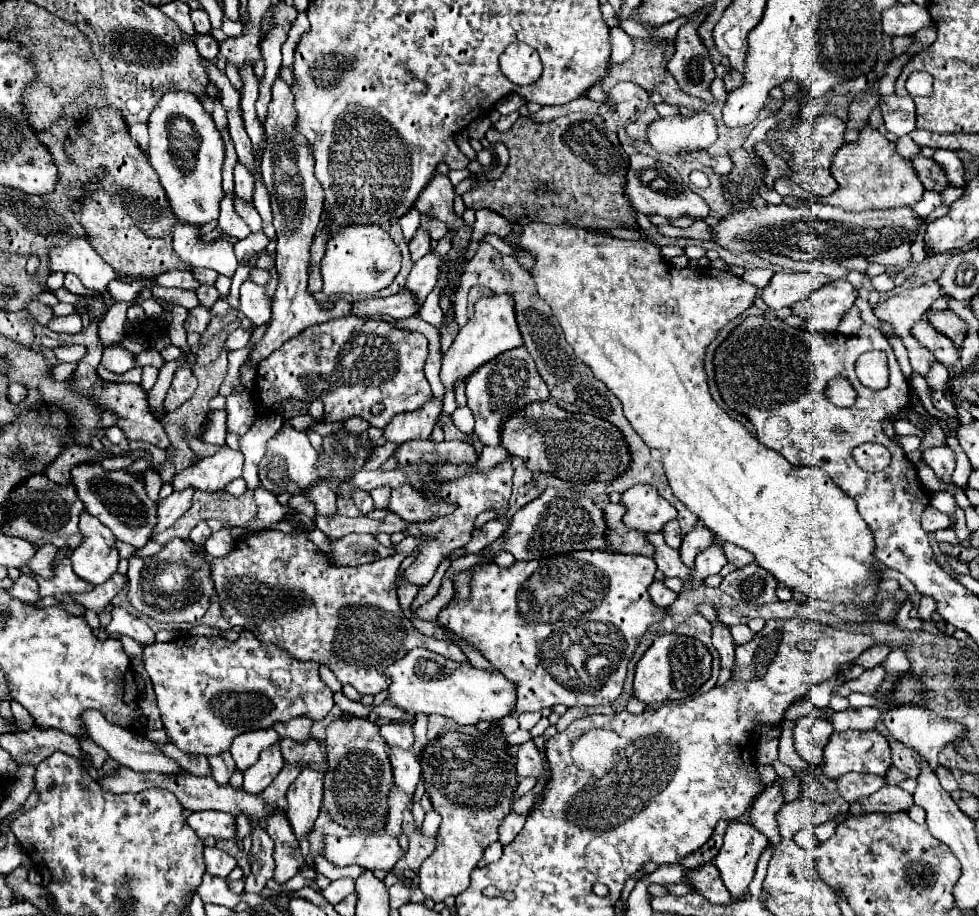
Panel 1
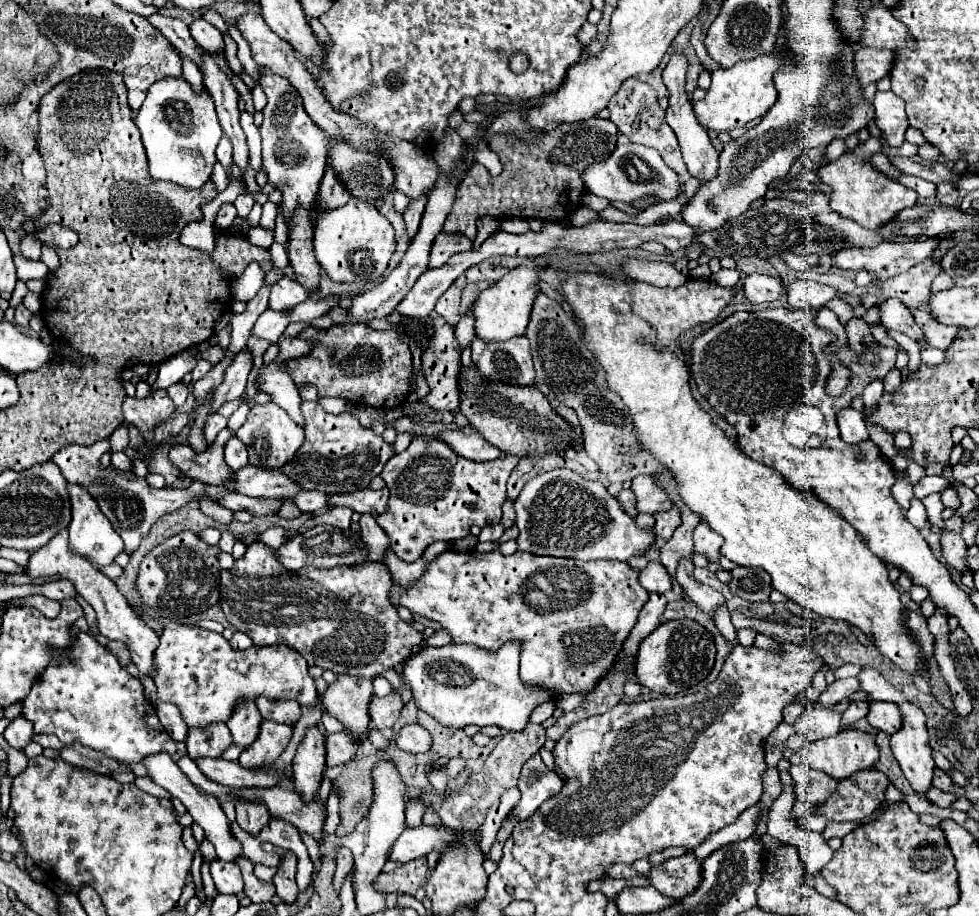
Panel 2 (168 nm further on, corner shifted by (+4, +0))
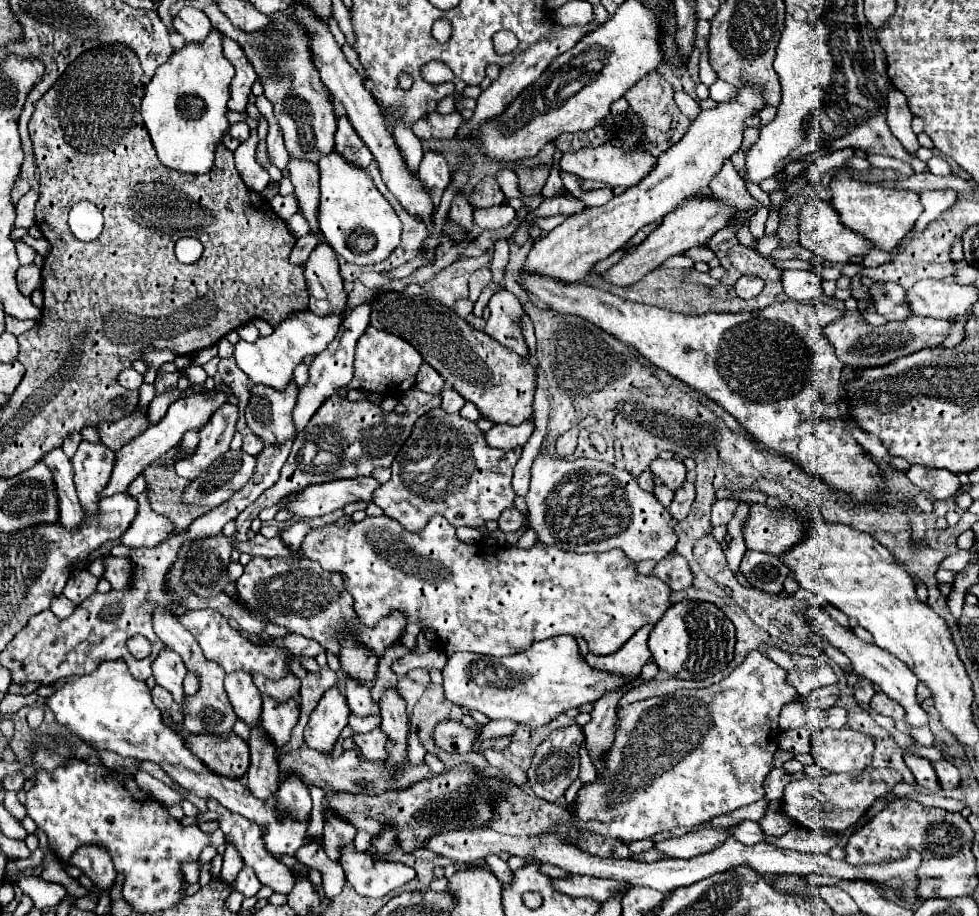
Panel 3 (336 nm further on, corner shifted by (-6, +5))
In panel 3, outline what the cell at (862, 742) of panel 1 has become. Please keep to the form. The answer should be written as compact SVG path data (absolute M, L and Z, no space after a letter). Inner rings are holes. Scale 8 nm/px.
M850 727L844 729L824 729L822 733L813 732L810 740L810 754L814 763L818 763L828 773L846 773L846 771L862 771L870 765L874 753L874 739L860 731L852 731Z

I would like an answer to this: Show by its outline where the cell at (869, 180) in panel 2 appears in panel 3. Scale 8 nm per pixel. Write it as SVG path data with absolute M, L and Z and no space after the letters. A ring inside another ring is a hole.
M840 169L836 179L830 183L832 191L832 207L840 215L840 223L866 235L874 243L876 249L894 251L894 247L914 229L916 219L924 211L918 193L912 191L888 191L874 183L862 183L848 175L846 169Z

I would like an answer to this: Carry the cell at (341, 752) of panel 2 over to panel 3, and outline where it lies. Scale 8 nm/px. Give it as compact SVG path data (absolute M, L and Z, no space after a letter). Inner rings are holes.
M374 729L366 735L354 735L352 739L360 747L364 759L374 761L374 759L386 759L388 757L388 751L386 751L388 741L386 741L386 735L382 729Z

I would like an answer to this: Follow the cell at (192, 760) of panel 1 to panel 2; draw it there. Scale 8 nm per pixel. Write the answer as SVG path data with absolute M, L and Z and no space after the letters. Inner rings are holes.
M222 758L198 760L198 768L206 778L230 788L270 788L280 782L278 774L272 768L246 770L238 762L226 762Z

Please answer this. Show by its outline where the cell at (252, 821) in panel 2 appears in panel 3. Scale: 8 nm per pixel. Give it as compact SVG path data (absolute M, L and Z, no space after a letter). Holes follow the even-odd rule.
M258 725L250 727L250 769L246 773L248 789L258 797L266 799L278 791L280 771L278 771L278 747L266 743L266 735L258 731Z

